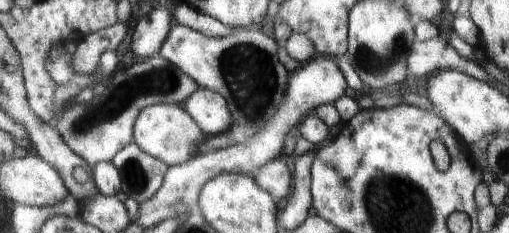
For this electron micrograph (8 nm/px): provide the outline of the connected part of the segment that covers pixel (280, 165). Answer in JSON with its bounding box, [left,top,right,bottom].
[252,157,291,200]

